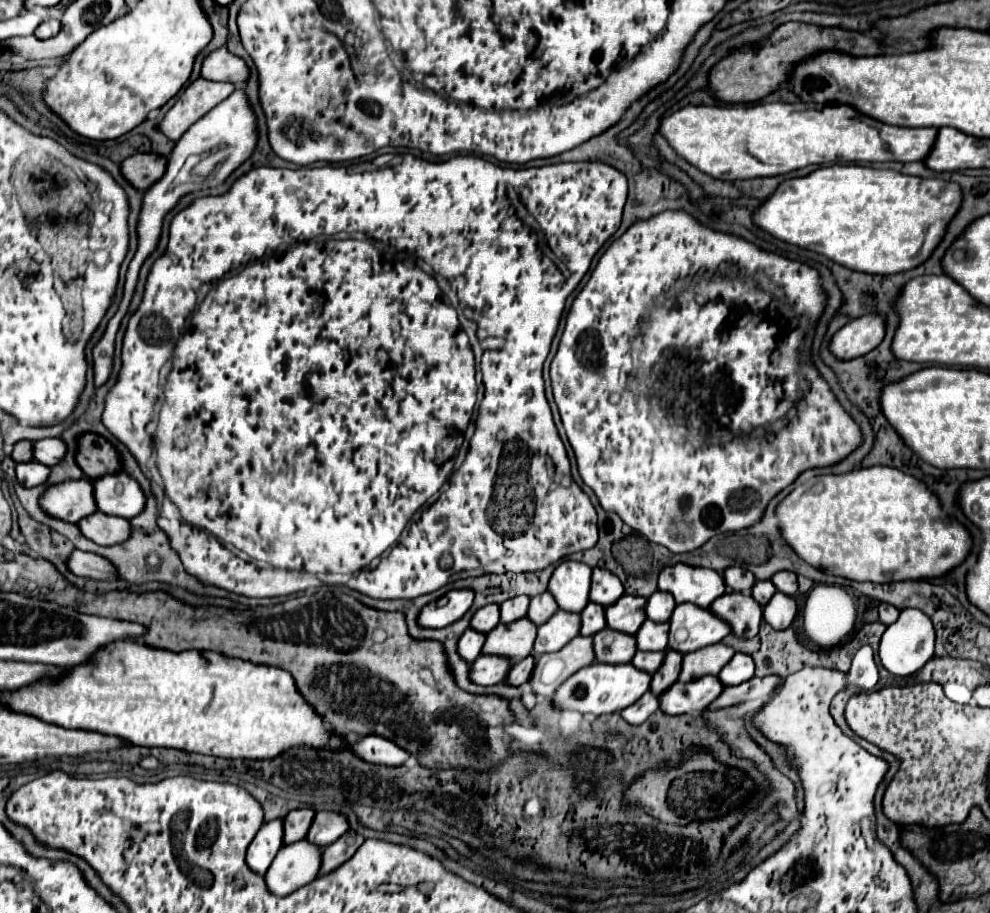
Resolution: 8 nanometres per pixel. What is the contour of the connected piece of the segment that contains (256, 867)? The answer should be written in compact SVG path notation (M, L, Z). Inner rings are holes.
M283 819L263 823L263 827L257 831L247 849L247 865L255 873L265 875L281 845L283 845Z

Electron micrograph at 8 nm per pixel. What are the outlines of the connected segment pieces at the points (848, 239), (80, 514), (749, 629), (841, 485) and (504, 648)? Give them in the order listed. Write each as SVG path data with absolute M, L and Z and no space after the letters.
M831 165L817 169L807 177L783 181L779 189L757 209L753 219L761 229L769 231L777 239L821 253L853 271L891 275L915 269L933 255L945 237L951 219L957 215L961 201L961 185L953 181L921 179L891 169Z
M87 479L63 481L47 487L39 497L39 507L45 515L69 523L79 523L89 513L97 511L93 485Z
M737 591L725 593L723 597L711 603L711 611L719 615L723 621L727 621L733 629L733 635L737 637L749 639L759 633L763 613L759 603L747 593L737 593Z
M865 467L847 475L811 477L777 507L779 529L805 563L829 575L871 583L933 579L961 565L971 551L971 535L957 519L943 521L947 517L939 497L923 481L893 467Z
M527 617L513 621L509 625L501 623L491 633L487 633L481 653L505 657L509 661L523 659L531 653L535 635L537 635L537 627Z

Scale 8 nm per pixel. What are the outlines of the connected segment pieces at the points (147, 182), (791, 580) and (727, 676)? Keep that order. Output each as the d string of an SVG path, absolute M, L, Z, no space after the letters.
M137 153L137 155L127 157L119 167L121 167L125 181L129 181L135 189L145 191L159 177L163 177L163 171L167 167L167 159L159 157L155 153Z
M779 571L779 573L775 573L775 577L771 577L771 581L775 583L777 591L781 591L785 595L797 593L797 575L791 571Z
M735 653L733 659L721 669L719 673L719 681L723 681L725 687L733 687L739 685L743 681L749 681L753 677L753 659L745 653Z

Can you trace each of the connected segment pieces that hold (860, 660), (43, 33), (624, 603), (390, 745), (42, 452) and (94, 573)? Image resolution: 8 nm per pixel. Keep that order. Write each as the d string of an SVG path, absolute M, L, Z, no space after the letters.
M863 645L857 651L857 655L853 657L849 675L859 675L859 689L875 687L879 675L877 675L877 663L875 663L875 651L871 645Z
M45 21L35 29L35 37L37 39L51 39L59 33L59 29L61 29L59 21Z
M623 595L617 603L613 603L605 609L607 627L627 633L627 635L635 635L637 629L647 619L645 617L645 601L647 599L643 599L643 597Z
M367 735L363 739L357 739L351 749L361 759L379 765L403 765L409 759L409 753L405 749L399 749L399 745L379 735Z
M39 439L33 443L33 461L53 467L63 459L65 451L67 447L61 439Z
M77 549L69 555L67 569L73 575L89 577L89 579L101 579L101 581L117 577L115 567L111 567L107 559L103 559L95 553L85 553L85 551L77 551Z

